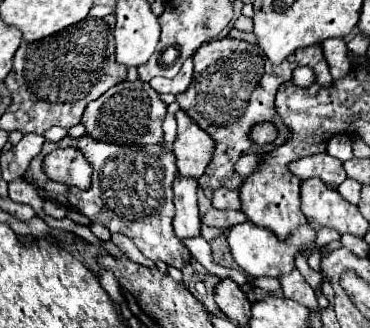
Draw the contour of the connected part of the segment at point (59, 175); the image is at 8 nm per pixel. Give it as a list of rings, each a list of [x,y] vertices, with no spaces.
[[[57,149],[45,157],[45,173],[53,181],[89,189],[91,165],[79,153],[79,149]]]

